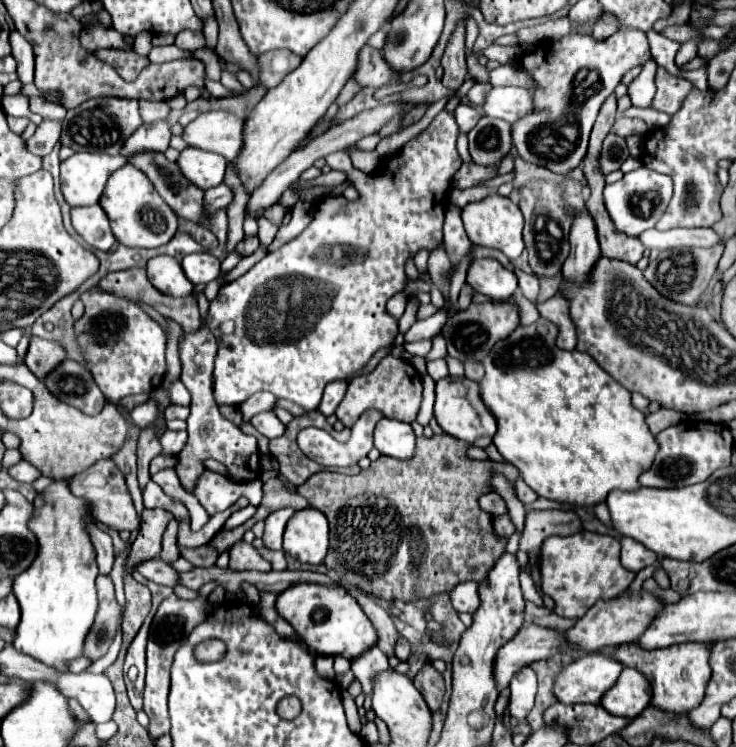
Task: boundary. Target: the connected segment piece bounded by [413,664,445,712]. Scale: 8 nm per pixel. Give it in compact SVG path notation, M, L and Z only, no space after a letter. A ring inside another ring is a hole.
M423 664L423 668L417 672L413 684L423 694L423 698L427 700L427 706L435 712L443 700L443 688L445 688L443 676L433 666Z

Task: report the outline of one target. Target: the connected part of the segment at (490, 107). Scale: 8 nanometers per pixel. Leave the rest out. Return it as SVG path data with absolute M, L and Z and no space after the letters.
M493 88L487 96L487 102L481 106L481 112L491 118L507 120L509 124L521 120L523 116L535 110L533 96L525 88Z

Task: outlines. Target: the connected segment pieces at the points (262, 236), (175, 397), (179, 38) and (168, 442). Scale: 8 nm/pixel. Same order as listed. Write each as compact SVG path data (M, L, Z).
M261 218L261 220L259 220L259 240L261 240L261 244L263 244L263 246L269 246L269 244L273 242L275 234L277 234L277 228L275 228L269 220Z
M164 382L165 389L168 392L170 403L179 404L179 406L189 406L189 392L183 388L183 382Z
M181 30L177 36L175 36L175 46L181 48L181 50L199 50L206 46L206 40L203 31L196 32L193 30Z
M165 430L163 438L161 438L161 444L163 444L163 454L177 456L177 454L183 450L183 446L187 444L187 432Z

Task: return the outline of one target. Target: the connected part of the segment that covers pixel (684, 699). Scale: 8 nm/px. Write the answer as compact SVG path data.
M631 642L631 644L603 648L601 654L607 654L613 660L621 662L623 666L643 672L651 684L655 684L657 680L657 686L653 686L651 706L663 708L667 712L689 712L695 706L699 706L699 700L703 700L705 696L705 688L711 678L711 666L709 666L711 648L713 642L685 642L651 652L651 650L643 650L637 642Z

